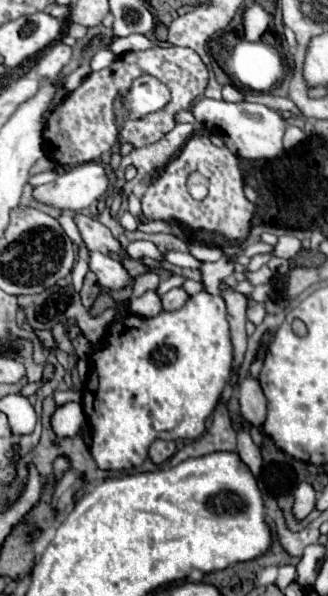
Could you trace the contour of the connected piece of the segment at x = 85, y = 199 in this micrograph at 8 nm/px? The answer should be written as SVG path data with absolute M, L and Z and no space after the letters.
M100 162L78 164L54 182L36 186L32 198L60 212L84 212L108 190L108 174Z

